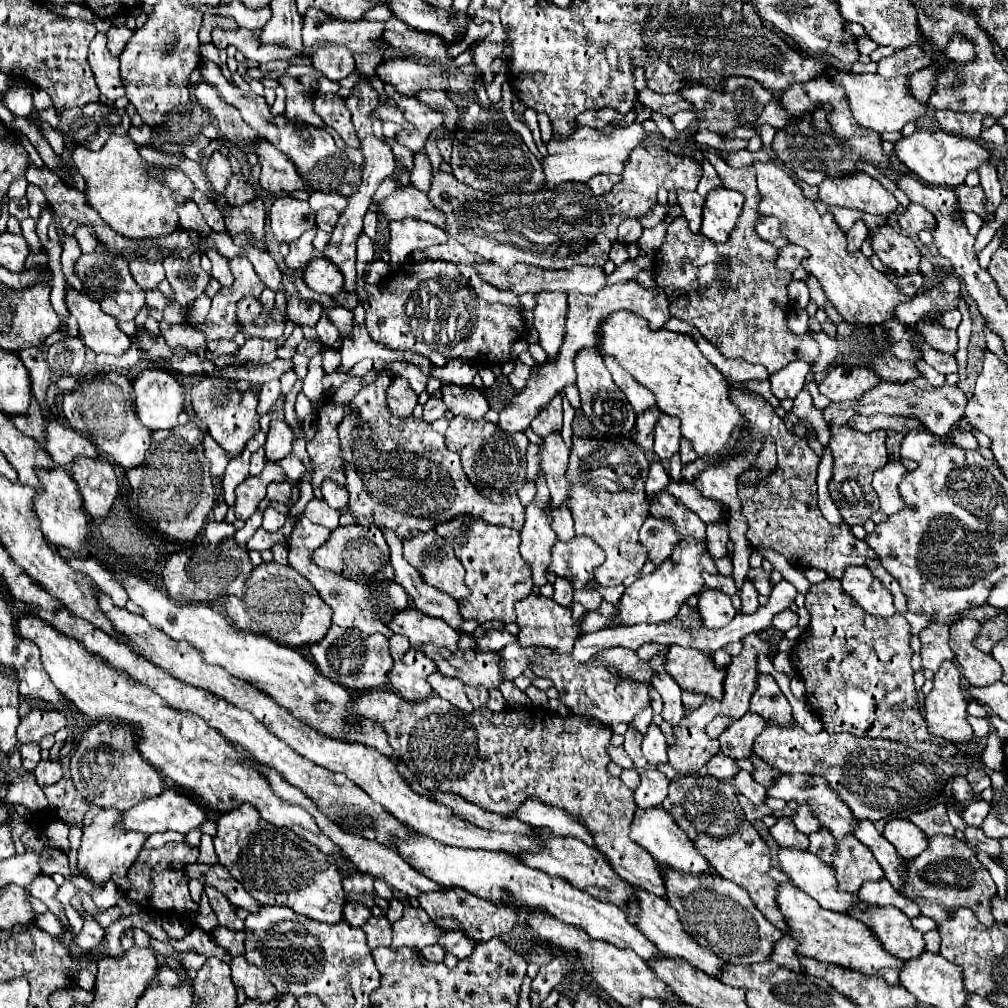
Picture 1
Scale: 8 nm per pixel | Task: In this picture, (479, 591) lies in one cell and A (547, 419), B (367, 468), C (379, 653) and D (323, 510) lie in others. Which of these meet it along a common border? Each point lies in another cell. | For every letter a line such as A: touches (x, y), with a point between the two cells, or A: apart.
A: apart
B: touches (479, 518)
C: apart
D: apart

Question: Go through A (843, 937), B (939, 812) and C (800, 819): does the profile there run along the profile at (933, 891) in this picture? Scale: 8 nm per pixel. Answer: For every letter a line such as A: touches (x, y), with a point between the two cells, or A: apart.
A: apart
B: touches (941, 834)
C: apart

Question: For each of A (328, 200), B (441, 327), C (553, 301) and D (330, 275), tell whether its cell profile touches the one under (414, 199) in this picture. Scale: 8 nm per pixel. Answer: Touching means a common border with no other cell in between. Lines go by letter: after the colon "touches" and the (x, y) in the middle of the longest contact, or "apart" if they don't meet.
A: apart
B: apart
C: apart
D: apart

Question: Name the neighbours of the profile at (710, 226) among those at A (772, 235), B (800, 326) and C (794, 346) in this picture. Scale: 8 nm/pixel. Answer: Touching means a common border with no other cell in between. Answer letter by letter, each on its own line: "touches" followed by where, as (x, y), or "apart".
A: apart
B: apart
C: touches (735, 223)

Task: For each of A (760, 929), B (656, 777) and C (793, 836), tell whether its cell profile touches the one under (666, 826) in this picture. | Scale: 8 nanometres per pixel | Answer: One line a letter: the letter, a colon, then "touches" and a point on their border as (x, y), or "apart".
A: touches (687, 873)
B: touches (649, 807)
C: apart

